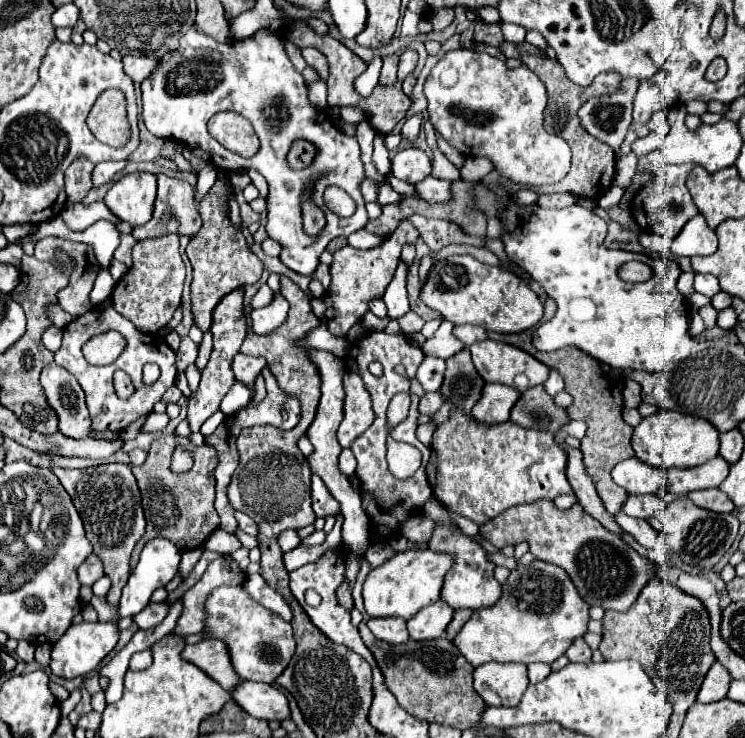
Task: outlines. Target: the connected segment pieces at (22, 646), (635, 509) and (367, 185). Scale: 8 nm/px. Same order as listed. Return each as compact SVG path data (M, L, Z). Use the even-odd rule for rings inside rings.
M20 641L18 643L18 649L16 649L16 655L22 659L22 661L26 661L26 663L30 663L30 661L34 661L34 645L32 643L28 643L28 641Z
M630 495L624 513L630 517L640 517L640 519L650 519L656 515L658 509L664 509L666 503L658 495Z
M366 179L364 182L362 182L361 191L366 203L377 200L377 185L374 181Z

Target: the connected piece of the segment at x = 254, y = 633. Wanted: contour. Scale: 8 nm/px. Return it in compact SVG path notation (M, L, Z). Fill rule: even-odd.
M242 587L214 589L206 603L206 611L208 637L218 637L226 641L234 669L242 679L274 683L284 673L296 651L296 641L290 623L282 621L276 613L270 613L266 607L250 601Z

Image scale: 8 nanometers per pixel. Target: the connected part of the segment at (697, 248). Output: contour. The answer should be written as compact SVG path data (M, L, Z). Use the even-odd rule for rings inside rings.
M698 213L682 227L678 237L672 241L670 251L674 255L682 255L682 257L712 255L716 251L716 245L718 245L716 233L708 227L706 219Z

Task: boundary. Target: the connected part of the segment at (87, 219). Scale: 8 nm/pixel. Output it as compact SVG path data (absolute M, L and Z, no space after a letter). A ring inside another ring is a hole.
M68 201L68 205L60 213L60 217L68 225L68 229L72 229L72 231L84 231L92 223L96 223L98 219L108 219L112 223L118 223L118 219L110 213L110 209L102 201L96 201L96 203L90 203L90 205Z

